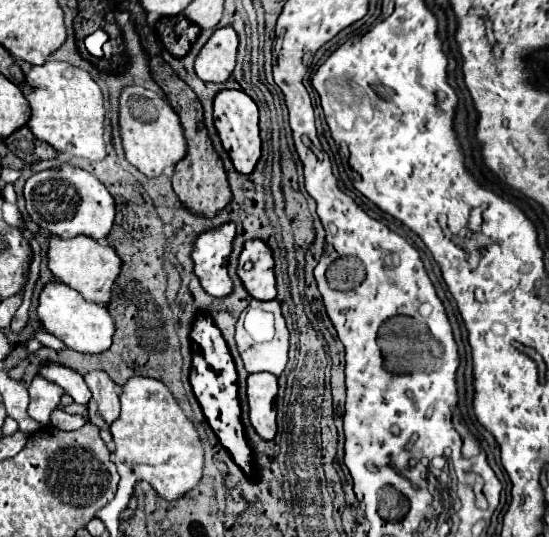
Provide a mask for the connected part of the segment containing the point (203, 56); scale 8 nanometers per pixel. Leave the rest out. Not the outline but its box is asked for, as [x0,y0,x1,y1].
[194,26,238,82]

